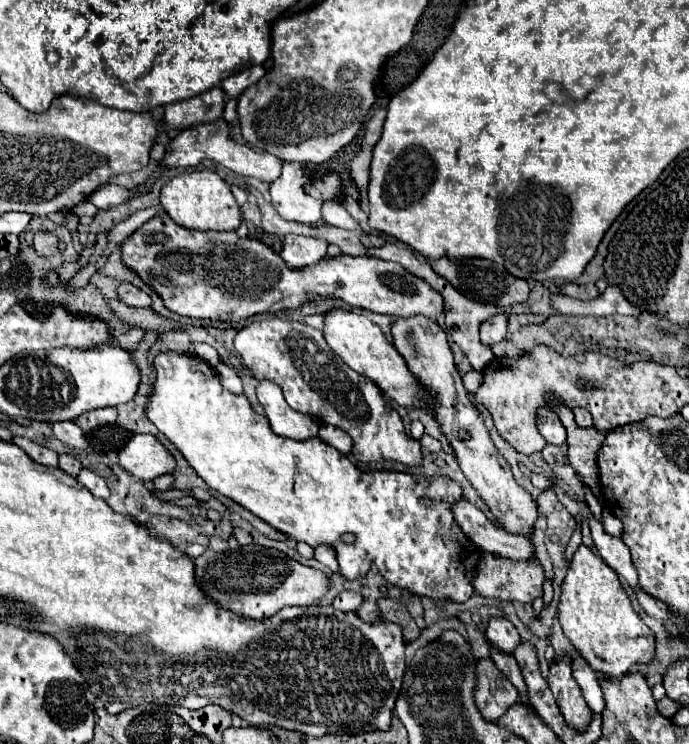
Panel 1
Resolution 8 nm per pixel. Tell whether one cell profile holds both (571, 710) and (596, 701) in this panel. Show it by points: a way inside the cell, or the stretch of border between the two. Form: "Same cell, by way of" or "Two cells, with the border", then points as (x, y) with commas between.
Two cells, with the border (571, 656), (572, 676), (580, 685), (582, 694), (593, 713)

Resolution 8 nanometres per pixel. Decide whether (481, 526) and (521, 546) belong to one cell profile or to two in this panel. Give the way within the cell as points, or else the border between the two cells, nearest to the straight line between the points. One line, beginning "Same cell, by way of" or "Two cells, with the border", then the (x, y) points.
Same cell, by way of (499, 538)

